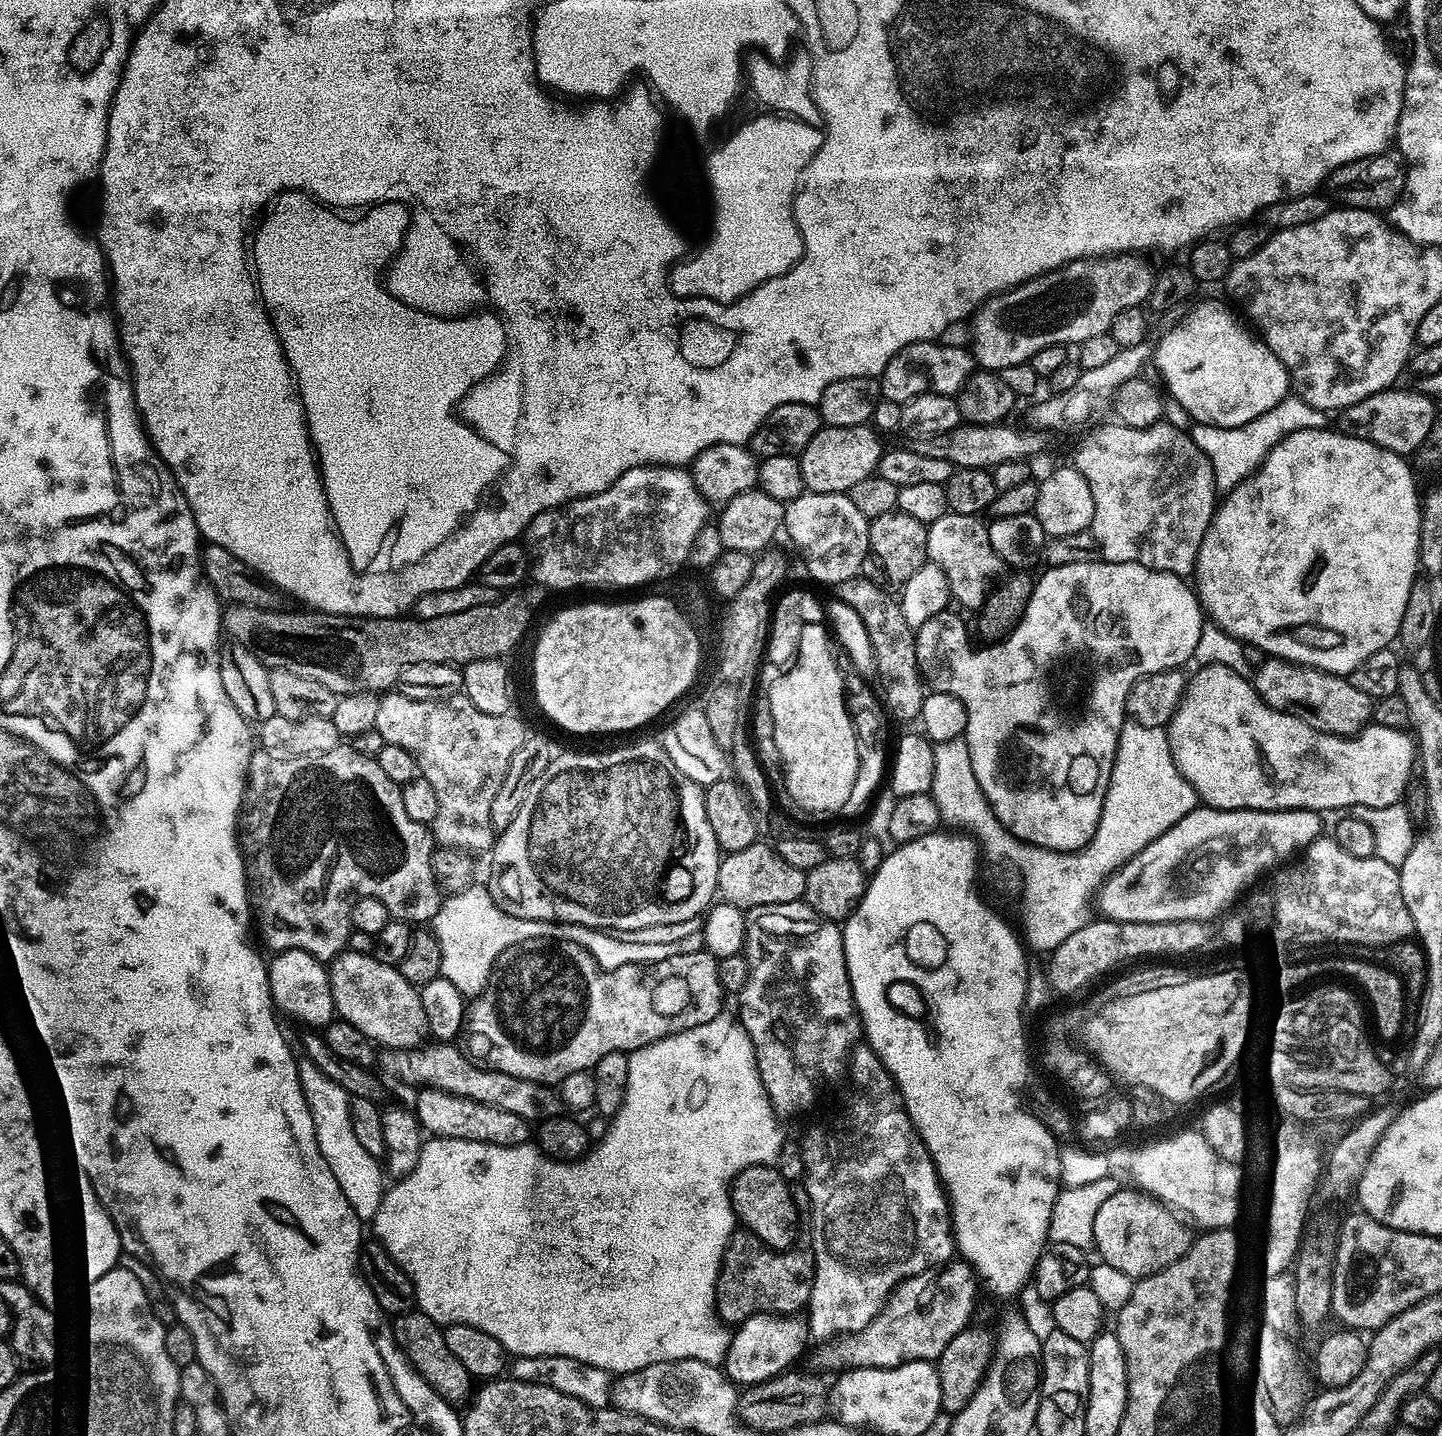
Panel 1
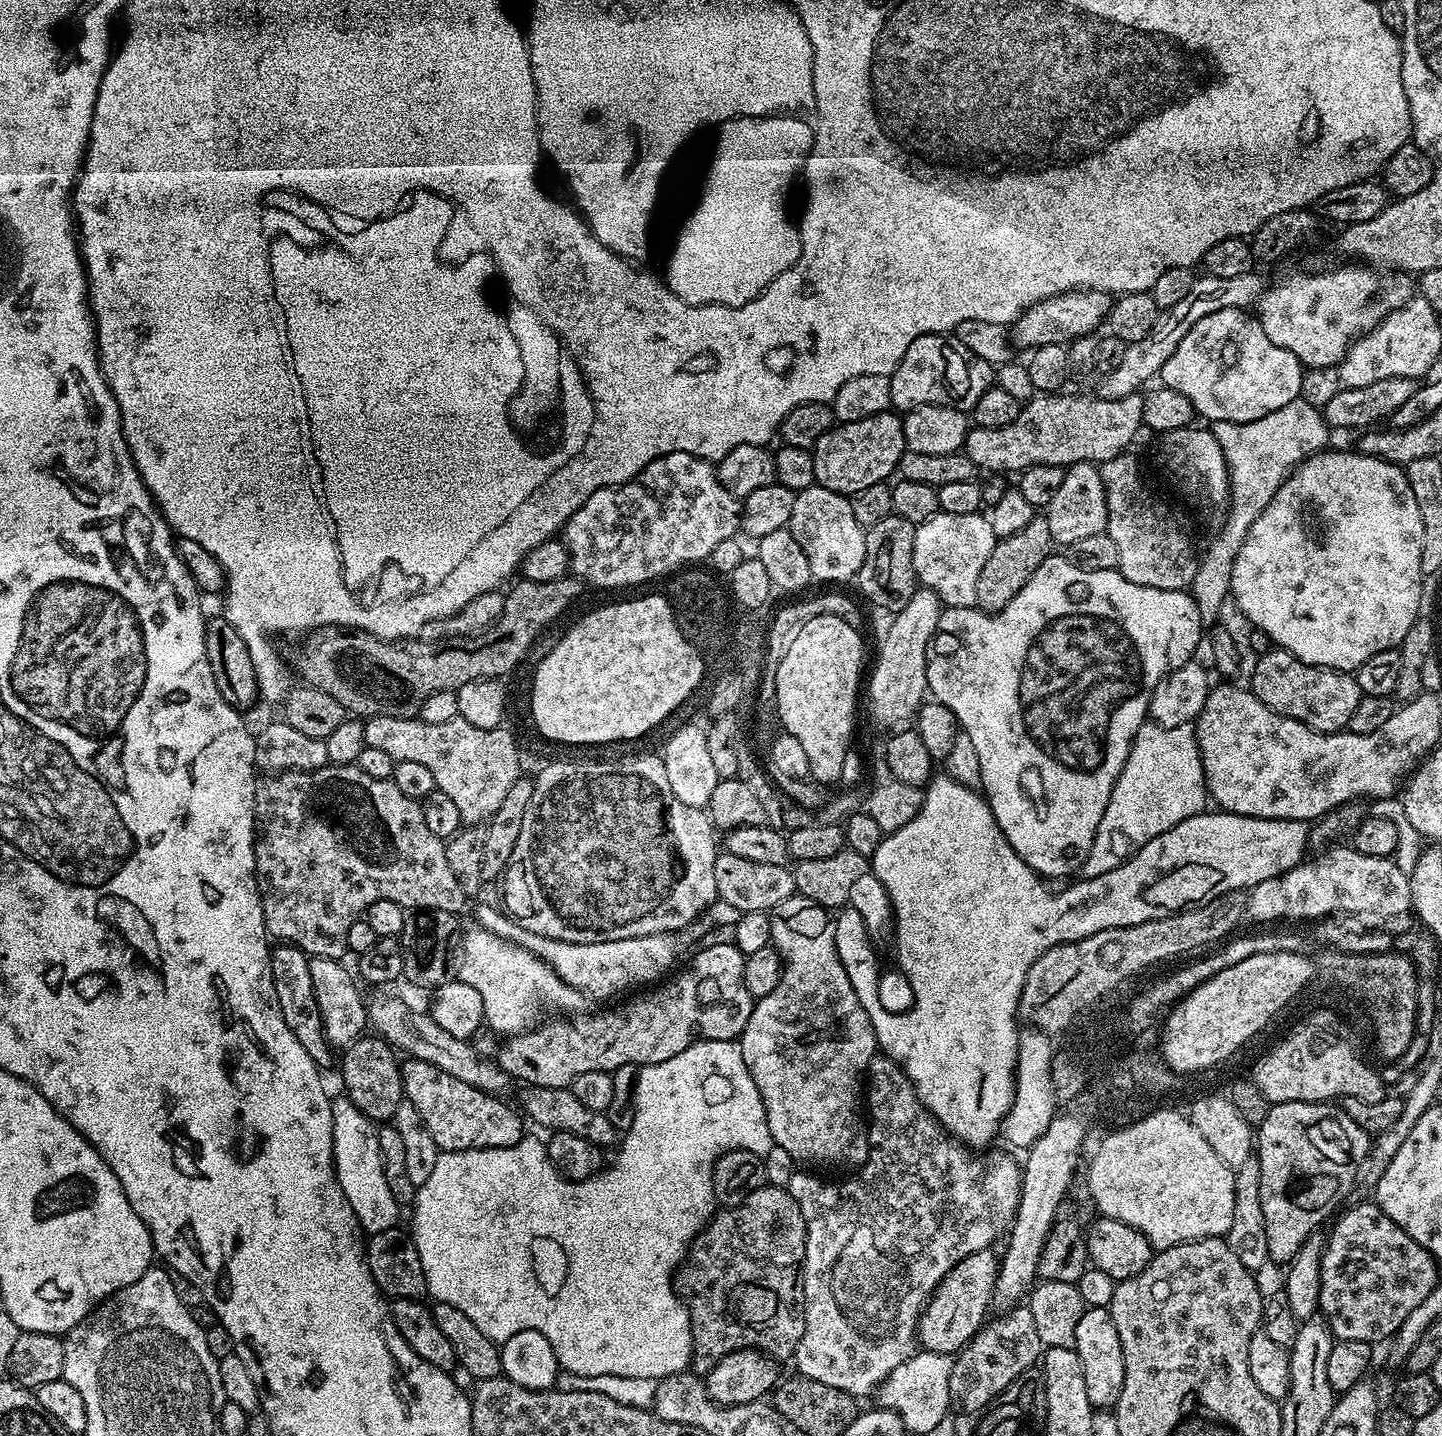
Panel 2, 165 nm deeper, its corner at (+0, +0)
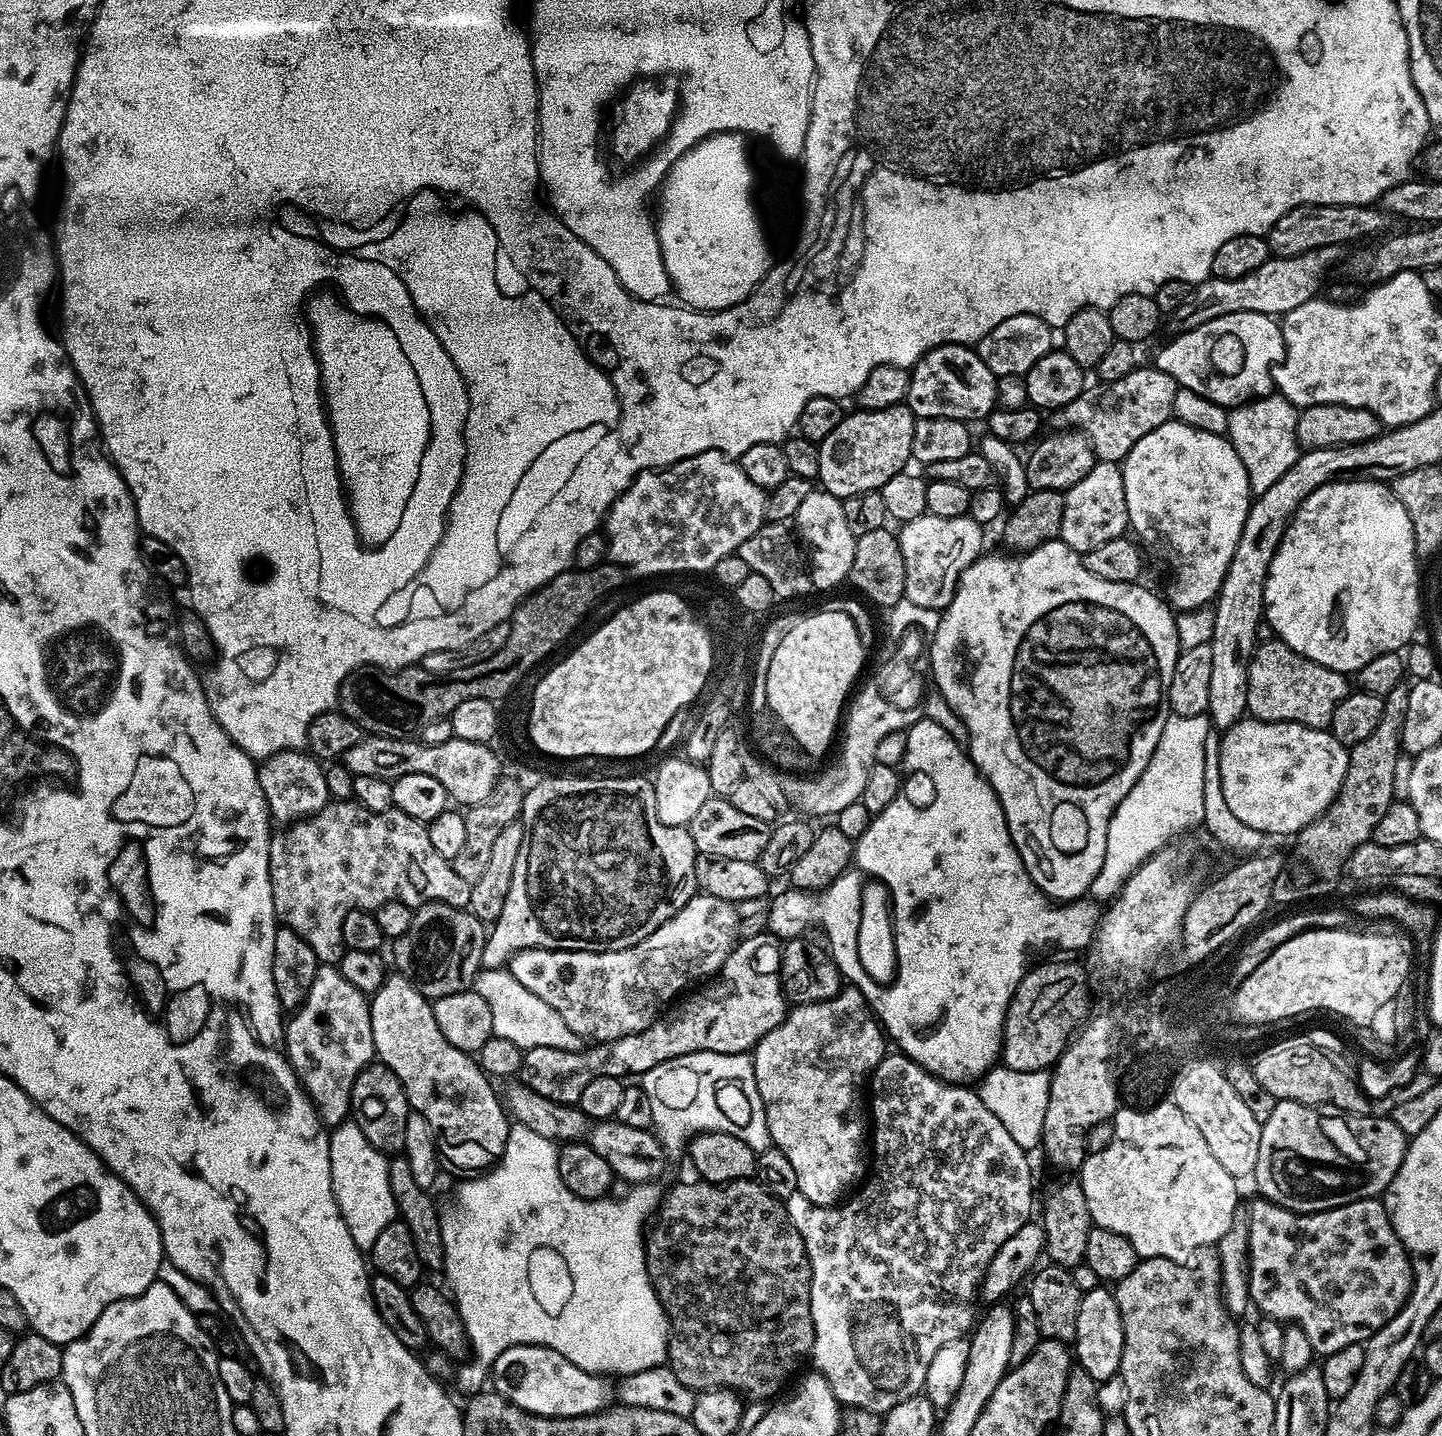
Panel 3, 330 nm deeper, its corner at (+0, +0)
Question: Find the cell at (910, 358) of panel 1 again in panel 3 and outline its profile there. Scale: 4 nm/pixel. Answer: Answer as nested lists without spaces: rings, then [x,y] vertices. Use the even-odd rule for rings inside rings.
[[[943,344],[937,348],[931,348],[922,359],[911,365],[912,378],[908,387],[908,399],[906,401],[909,410],[918,418],[954,418],[965,422],[972,420],[983,421],[996,403],[996,381],[993,374],[975,347],[966,344]]]

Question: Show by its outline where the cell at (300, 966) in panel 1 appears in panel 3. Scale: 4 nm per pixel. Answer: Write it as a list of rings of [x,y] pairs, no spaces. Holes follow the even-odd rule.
[[[321,966],[306,1002],[295,1009],[287,1021],[285,1053],[325,1126],[339,1126],[349,1119],[354,1082],[376,1056],[369,1003],[369,997],[351,985],[339,967]]]

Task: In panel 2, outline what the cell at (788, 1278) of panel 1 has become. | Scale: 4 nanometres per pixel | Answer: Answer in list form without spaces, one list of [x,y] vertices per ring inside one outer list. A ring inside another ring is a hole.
[[[765,1186],[760,1189],[755,1198],[749,1198],[742,1204],[733,1204],[724,1206],[713,1215],[712,1219],[704,1225],[702,1231],[696,1235],[692,1242],[692,1247],[688,1250],[688,1255],[683,1261],[682,1267],[675,1273],[674,1287],[677,1296],[683,1300],[684,1305],[688,1308],[688,1317],[690,1318],[690,1326],[692,1327],[692,1350],[697,1357],[701,1356],[701,1369],[707,1370],[712,1367],[715,1361],[721,1360],[726,1354],[737,1352],[743,1348],[755,1346],[759,1351],[768,1353],[769,1356],[777,1361],[791,1361],[796,1355],[796,1347],[804,1333],[804,1289],[798,1283],[798,1264],[792,1261],[792,1256],[776,1241],[776,1231],[780,1228],[780,1223],[784,1223],[786,1227],[797,1227],[800,1208],[792,1200],[792,1195],[786,1190],[777,1190],[771,1186]]]

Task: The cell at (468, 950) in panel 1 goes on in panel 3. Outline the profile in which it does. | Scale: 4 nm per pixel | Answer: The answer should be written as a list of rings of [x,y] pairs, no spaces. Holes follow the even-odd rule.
[[[481,969],[472,988],[487,1004],[493,1035],[509,1039],[522,1050],[548,1048],[578,1052],[583,1049],[583,1037],[570,1030],[558,1010],[554,1010],[542,998],[526,989],[508,969]]]

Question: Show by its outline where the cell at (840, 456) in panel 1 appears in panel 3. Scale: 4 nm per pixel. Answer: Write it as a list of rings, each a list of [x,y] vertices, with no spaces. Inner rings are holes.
[[[907,403],[895,404],[886,410],[855,410],[849,411],[838,426],[838,430],[819,441],[820,463],[818,484],[823,491],[831,496],[845,497],[863,492],[879,492],[894,474],[905,471],[912,460],[912,443],[914,442],[914,426],[918,417],[909,410]]]

